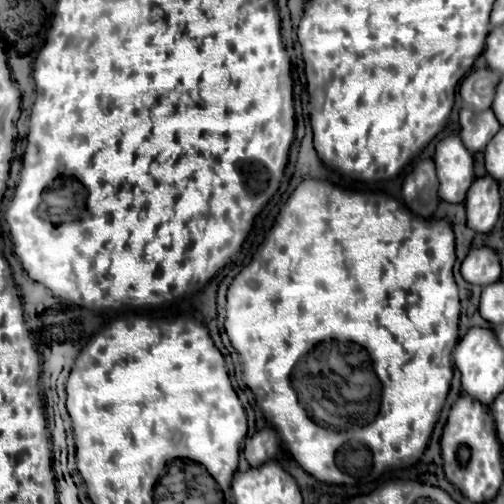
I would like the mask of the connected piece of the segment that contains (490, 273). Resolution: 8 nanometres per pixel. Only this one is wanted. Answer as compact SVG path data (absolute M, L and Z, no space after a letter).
M491 247L471 249L461 263L461 275L473 285L491 285L491 281L501 279L501 261Z

